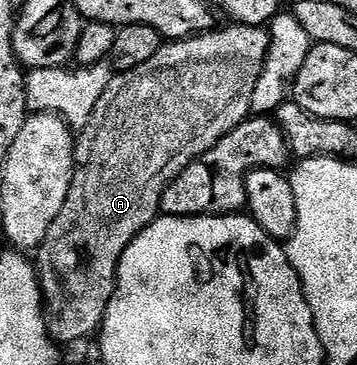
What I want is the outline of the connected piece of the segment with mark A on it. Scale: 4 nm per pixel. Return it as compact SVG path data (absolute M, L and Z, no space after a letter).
M231 23L230 28L215 27L208 32L199 32L197 36L190 36L186 40L171 40L163 43L162 47L144 62L144 66L136 66L131 72L119 72L111 75L104 94L100 94L100 102L96 102L96 110L88 118L88 122L77 133L74 145L74 173L68 190L68 198L44 242L36 249L36 271L38 282L42 285L42 299L44 301L44 315L46 318L46 331L50 333L50 339L59 345L70 344L73 340L82 340L85 336L93 337L99 331L102 316L106 313L106 307L110 301L110 295L114 293L114 282L118 275L118 263L124 254L124 250L139 236L143 230L151 224L159 215L162 191L176 179L193 160L202 156L220 138L224 138L233 128L240 126L248 118L250 95L256 86L256 78L262 72L262 63L266 60L266 51L270 48L270 36L265 27L253 28L247 24Z

